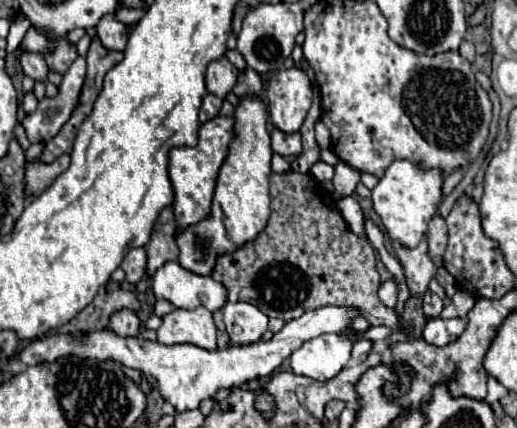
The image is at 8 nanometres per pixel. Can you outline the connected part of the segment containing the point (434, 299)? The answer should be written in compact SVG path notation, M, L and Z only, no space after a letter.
M426 291L426 293L424 293L422 305L424 305L424 315L426 315L428 319L438 317L438 315L442 313L442 309L444 309L442 299L440 299L436 293L432 293L432 291Z

